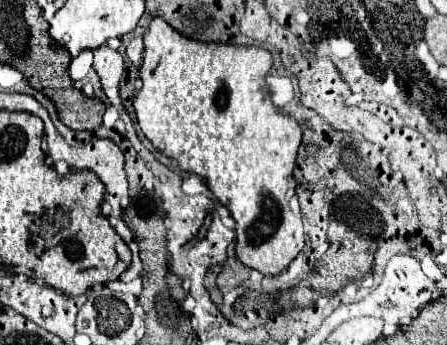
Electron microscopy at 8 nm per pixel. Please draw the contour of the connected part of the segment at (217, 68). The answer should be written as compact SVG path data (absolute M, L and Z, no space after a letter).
M156 17L150 23L148 35L144 37L144 61L140 67L140 79L142 79L142 87L138 89L138 93L134 95L134 111L136 111L136 119L138 125L142 129L142 133L146 135L146 139L166 157L174 159L178 163L178 167L182 171L194 173L198 177L202 177L210 189L210 193L220 201L220 205L224 205L230 215L236 221L236 257L250 269L260 271L262 275L278 275L282 273L294 259L296 255L304 249L304 225L302 225L302 215L300 215L300 207L298 207L298 195L296 195L296 181L292 177L292 169L294 169L294 161L296 161L296 151L300 147L300 139L302 139L302 131L300 125L288 117L276 111L274 103L270 101L270 91L264 83L264 77L268 75L272 67L272 55L262 49L262 47L246 47L246 45L224 45L224 43L200 43L200 41L192 41L182 37L178 31L174 31L164 19Z

